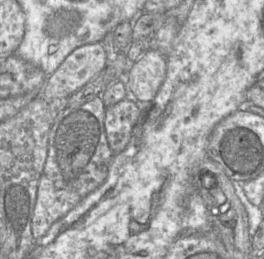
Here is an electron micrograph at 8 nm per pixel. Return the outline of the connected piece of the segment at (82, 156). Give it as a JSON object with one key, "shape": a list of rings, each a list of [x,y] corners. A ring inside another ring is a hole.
{"shape":[[[97,96],[80,106],[67,107],[55,118],[32,218],[32,234],[36,241],[105,181],[114,156],[106,137],[105,115],[106,106],[102,97]]]}

